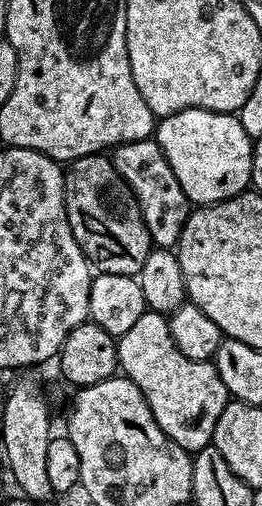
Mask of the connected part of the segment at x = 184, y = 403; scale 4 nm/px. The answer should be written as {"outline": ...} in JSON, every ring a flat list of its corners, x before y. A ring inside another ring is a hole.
{"outline":[[146,311,131,331,116,338,117,364,120,372,130,377,143,391,151,407,155,423,179,447,196,451,204,449,213,440,215,423,223,415,223,407,231,398,216,364,212,360,196,361,187,359,179,351,169,333,169,322,166,314]]}

